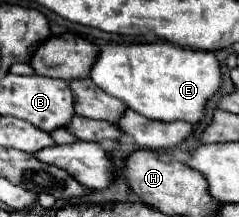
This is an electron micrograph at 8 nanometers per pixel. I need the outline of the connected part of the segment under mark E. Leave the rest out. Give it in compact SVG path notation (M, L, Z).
M171 43L105 45L91 69L91 79L105 93L125 101L133 111L157 121L187 121L199 125L209 99L219 93L223 79L219 61L209 51L195 51Z

